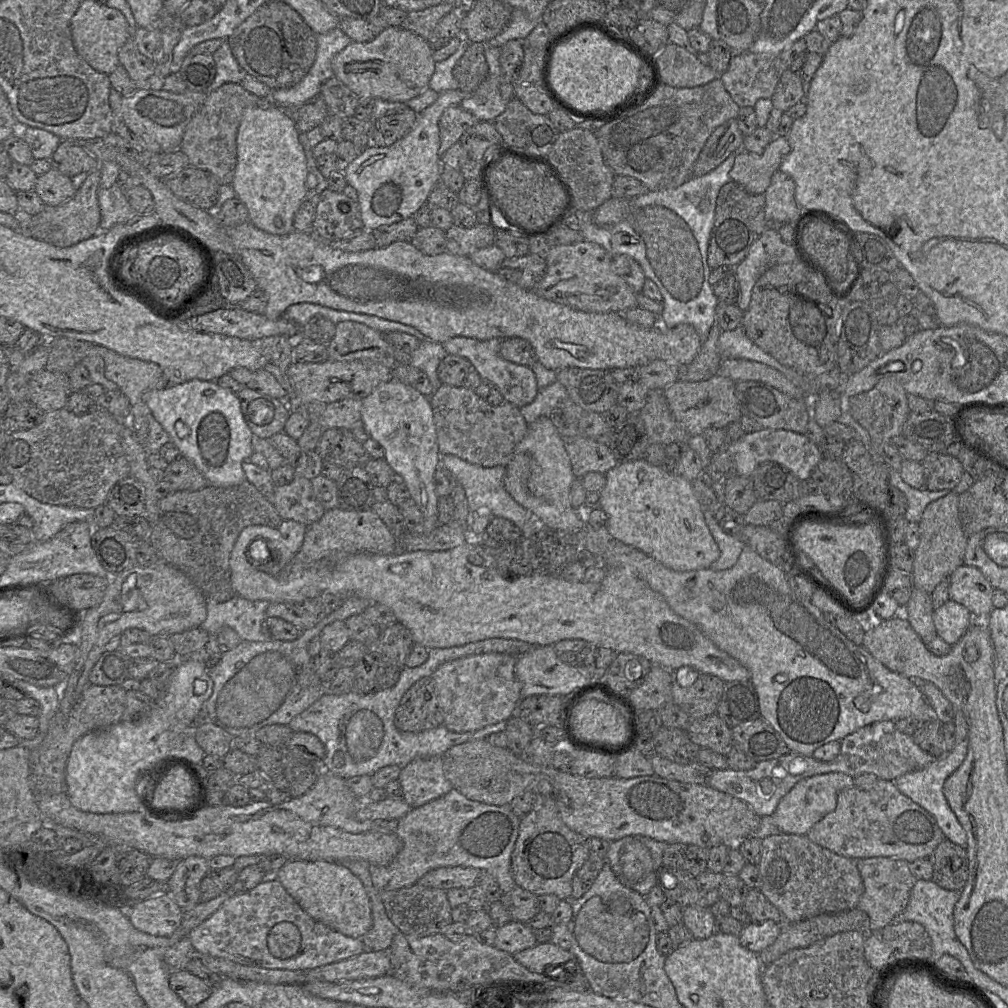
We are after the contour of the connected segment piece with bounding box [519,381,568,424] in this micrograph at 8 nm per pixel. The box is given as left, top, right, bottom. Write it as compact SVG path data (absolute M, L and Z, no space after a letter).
M555 381L547 387L539 389L533 402L519 410L526 422L531 424L541 416L549 417L551 411L566 398L568 398L566 389L560 382Z

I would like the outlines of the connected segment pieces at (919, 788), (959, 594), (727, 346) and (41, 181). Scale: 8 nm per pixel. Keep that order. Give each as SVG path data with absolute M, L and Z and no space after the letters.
M955 711L953 722L956 729L956 744L954 749L944 756L936 758L934 762L924 769L906 773L896 778L893 782L903 795L910 798L935 818L946 839L958 846L965 847L967 843L965 830L950 808L943 793L946 779L961 766L968 752L968 724L964 714L961 711Z
M961 565L949 575L949 599L965 606L974 617L988 617L994 609L993 589L974 566Z
M743 326L722 331L718 348L723 359L743 359L758 362L782 372L782 365L771 355L755 345L746 335Z
M53 168L37 177L34 191L48 207L58 206L76 193L71 178Z

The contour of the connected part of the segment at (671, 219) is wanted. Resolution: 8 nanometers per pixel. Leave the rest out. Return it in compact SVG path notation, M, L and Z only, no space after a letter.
M744 148L732 152L718 167L699 176L692 176L682 185L630 198L628 216L610 227L598 227L589 214L579 227L584 240L603 247L612 257L628 255L641 266L646 278L651 279L662 295L663 311L659 317L666 329L679 324L690 324L702 343L715 323L718 298L709 282L708 244L714 224L716 200L720 188L731 180L730 171L736 156Z

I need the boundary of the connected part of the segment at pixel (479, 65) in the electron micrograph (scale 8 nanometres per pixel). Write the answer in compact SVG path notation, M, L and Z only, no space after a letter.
M470 43L464 55L452 69L452 76L458 82L464 95L472 94L489 76L485 59L486 43Z

